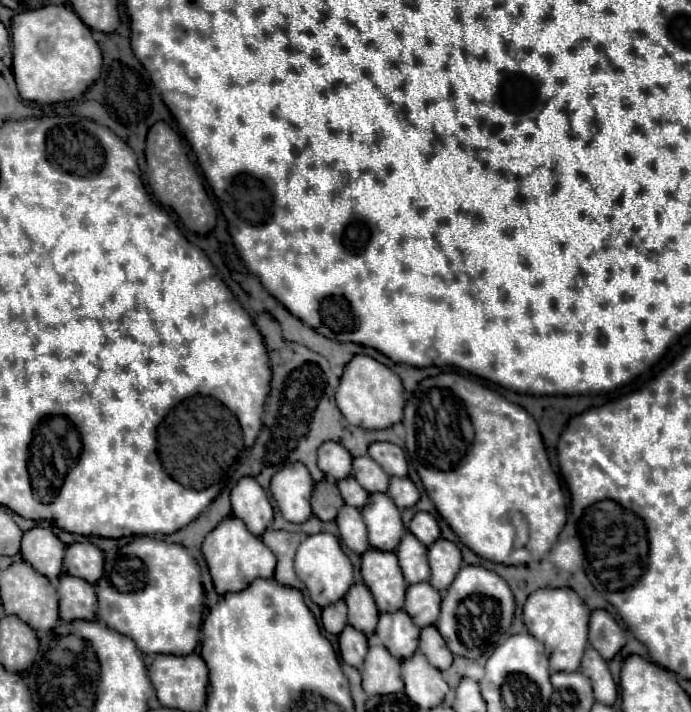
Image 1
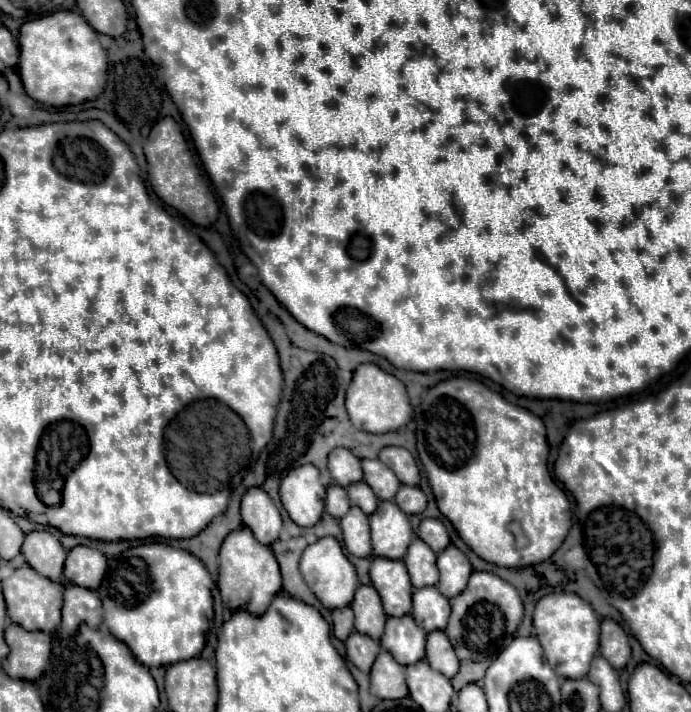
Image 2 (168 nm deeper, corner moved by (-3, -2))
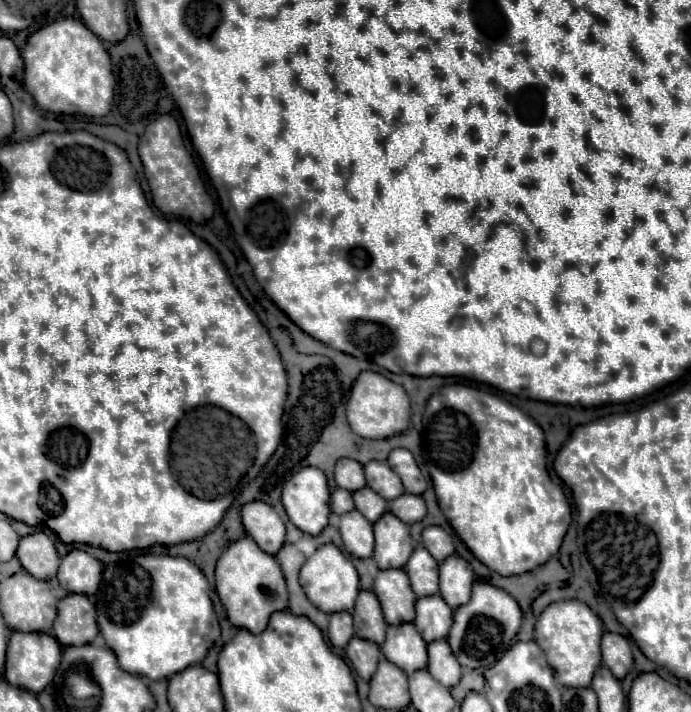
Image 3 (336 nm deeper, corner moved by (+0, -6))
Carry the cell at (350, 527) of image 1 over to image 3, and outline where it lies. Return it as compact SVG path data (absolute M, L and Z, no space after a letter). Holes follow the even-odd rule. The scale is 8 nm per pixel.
M358 510L346 512L340 520L340 536L344 540L344 548L356 558L370 558L372 556L372 524L364 520Z

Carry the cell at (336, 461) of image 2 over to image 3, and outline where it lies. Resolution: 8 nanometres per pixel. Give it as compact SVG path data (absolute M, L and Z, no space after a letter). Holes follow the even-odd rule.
M350 458L338 460L334 478L336 478L336 484L340 488L346 488L350 492L356 492L356 490L360 490L360 488L366 486L364 466L360 462L356 462L356 460L350 460Z

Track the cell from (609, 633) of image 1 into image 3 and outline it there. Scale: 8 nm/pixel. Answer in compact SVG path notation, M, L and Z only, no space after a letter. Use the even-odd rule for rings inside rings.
M604 632L604 636L602 636L602 662L612 670L612 674L618 680L622 680L634 664L628 640L620 634Z

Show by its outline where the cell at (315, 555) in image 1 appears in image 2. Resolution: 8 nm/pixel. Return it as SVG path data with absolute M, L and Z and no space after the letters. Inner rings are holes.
M331 536L319 538L317 542L313 542L305 548L305 552L301 556L301 562L299 562L299 570L303 572L303 580L307 580L307 586L311 588L311 592L329 610L349 606L349 602L353 600L353 594L359 586L355 566L347 560L341 544Z

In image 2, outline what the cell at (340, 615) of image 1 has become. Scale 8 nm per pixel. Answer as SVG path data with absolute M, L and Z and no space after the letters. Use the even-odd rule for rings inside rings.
M347 606L347 608L333 610L331 618L333 618L333 634L335 634L335 638L345 640L353 632L353 612L351 612L351 608Z

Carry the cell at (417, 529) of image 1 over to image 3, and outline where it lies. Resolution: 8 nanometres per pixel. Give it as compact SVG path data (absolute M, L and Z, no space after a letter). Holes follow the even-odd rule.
M430 526L422 532L422 542L428 548L428 552L436 558L438 564L442 564L448 556L454 554L454 544L450 534L446 534L440 526Z

